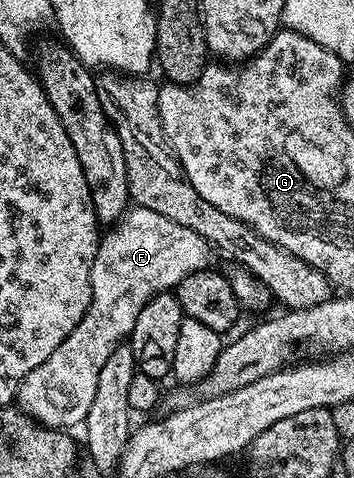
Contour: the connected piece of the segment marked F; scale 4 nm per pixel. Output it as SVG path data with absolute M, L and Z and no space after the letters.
M128 206L123 216L110 224L102 232L99 248L91 263L91 304L85 309L85 317L77 321L77 329L49 353L49 357L33 373L26 375L19 383L17 406L20 411L30 415L36 423L44 427L71 427L83 425L86 415L92 406L96 394L97 380L105 361L118 346L125 343L130 336L133 325L137 321L137 313L150 301L152 295L170 292L178 283L185 281L195 271L205 271L212 266L213 248L206 239L202 239L193 229L185 229L185 225L177 225L177 221L169 221L169 217L161 217L161 213L153 213L153 209Z

